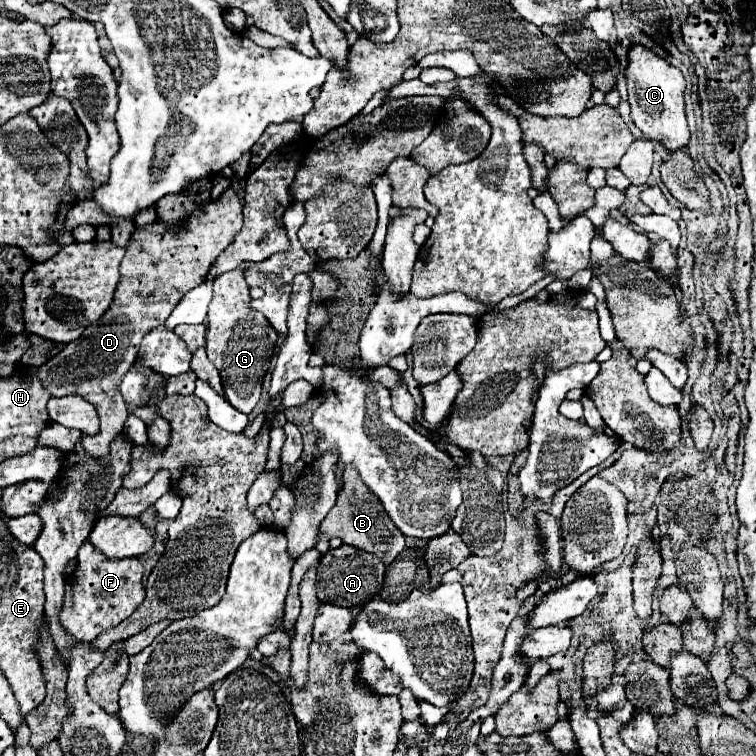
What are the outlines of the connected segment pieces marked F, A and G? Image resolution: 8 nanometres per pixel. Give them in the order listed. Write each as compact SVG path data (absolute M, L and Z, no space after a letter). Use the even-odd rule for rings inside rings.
M89 541L77 551L77 567L65 577L65 597L61 605L61 627L73 635L75 641L89 643L99 633L119 625L145 599L142 578L145 572L138 557L107 558Z
M341 545L339 549L329 549L319 561L317 597L321 603L329 605L361 607L381 593L383 579L385 579L385 565L377 557L351 545Z
M235 269L213 281L213 299L209 303L209 329L207 329L207 357L217 365L227 401L241 413L251 413L259 403L261 383L267 373L277 331L269 321L249 307L249 285L245 271Z

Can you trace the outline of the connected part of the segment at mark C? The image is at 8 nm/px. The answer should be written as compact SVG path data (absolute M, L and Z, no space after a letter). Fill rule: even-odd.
M633 45L627 53L627 59L629 65L625 69L625 77L627 77L629 105L631 105L631 121L647 139L663 143L665 149L669 151L683 149L691 137L683 103L683 91L685 91L683 73L643 45Z

